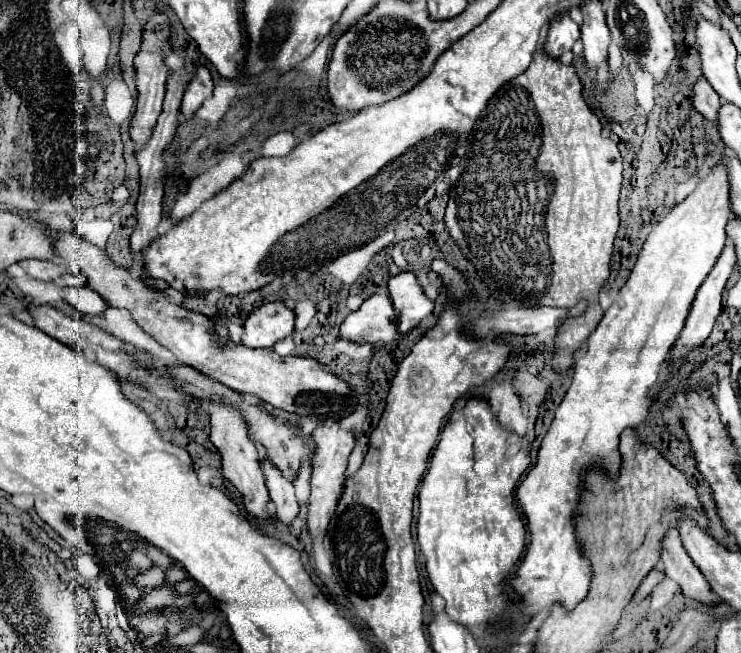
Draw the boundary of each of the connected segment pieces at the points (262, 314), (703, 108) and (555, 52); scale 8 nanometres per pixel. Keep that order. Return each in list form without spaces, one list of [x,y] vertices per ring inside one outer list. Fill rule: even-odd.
[[[283,302],[263,304],[245,320],[241,344],[247,348],[273,348],[279,340],[293,334],[295,314]]]
[[[701,78],[695,84],[695,96],[693,96],[693,108],[703,114],[707,120],[717,120],[717,112],[721,108],[721,98],[717,96],[717,92],[711,88],[711,84]]]
[[[565,12],[565,14],[557,16],[557,20],[553,20],[543,50],[545,50],[547,56],[559,58],[563,52],[573,48],[577,38],[579,38],[579,26]]]

